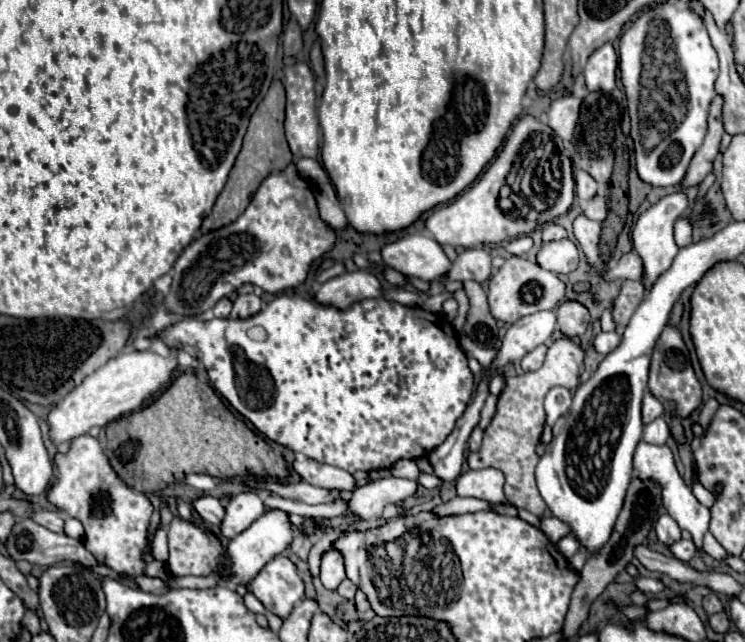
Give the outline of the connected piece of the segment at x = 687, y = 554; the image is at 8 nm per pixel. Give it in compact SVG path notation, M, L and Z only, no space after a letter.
M681 539L681 541L677 541L677 543L671 547L671 553L673 553L679 561L685 561L685 563L687 563L687 561L697 553L697 549L695 549L693 541Z

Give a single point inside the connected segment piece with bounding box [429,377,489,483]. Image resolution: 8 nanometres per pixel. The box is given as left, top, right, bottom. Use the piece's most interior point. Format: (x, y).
(447, 458)

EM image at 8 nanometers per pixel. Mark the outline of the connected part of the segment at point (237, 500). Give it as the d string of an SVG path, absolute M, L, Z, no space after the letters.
M239 493L225 503L225 515L219 525L219 537L233 539L245 531L257 517L263 515L263 505L257 493Z

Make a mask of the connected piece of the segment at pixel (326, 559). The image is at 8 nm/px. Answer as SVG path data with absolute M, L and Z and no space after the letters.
M329 551L321 559L321 583L325 589L337 589L339 583L345 579L345 567L341 555L337 551Z

